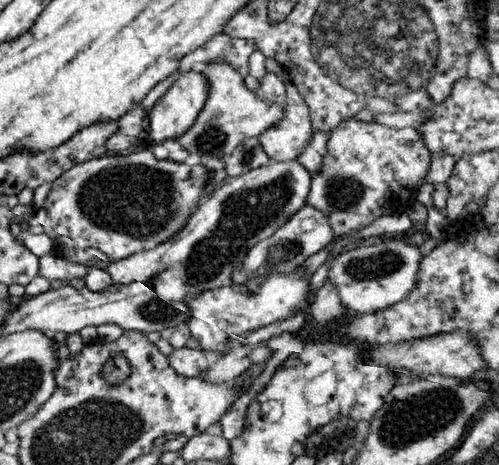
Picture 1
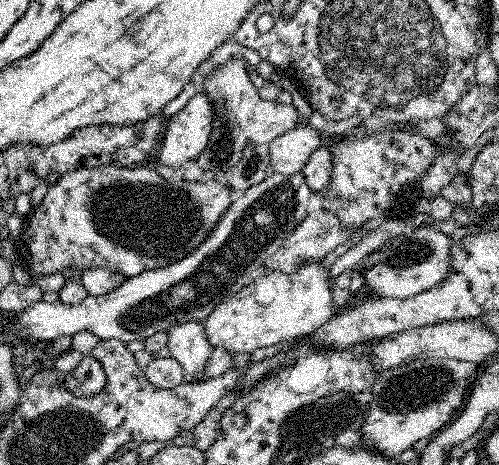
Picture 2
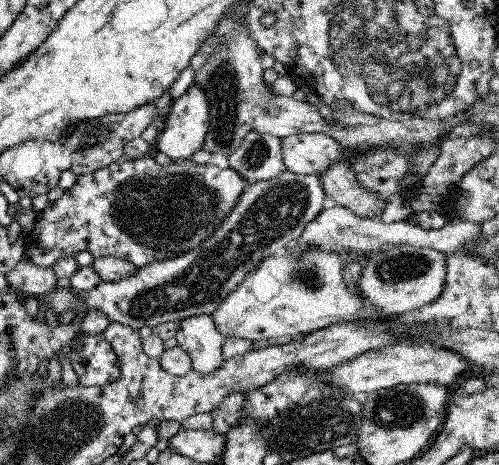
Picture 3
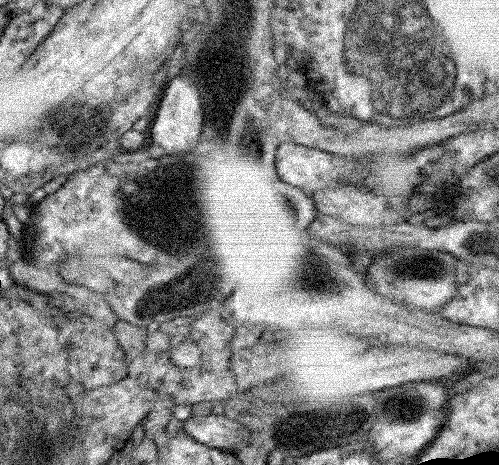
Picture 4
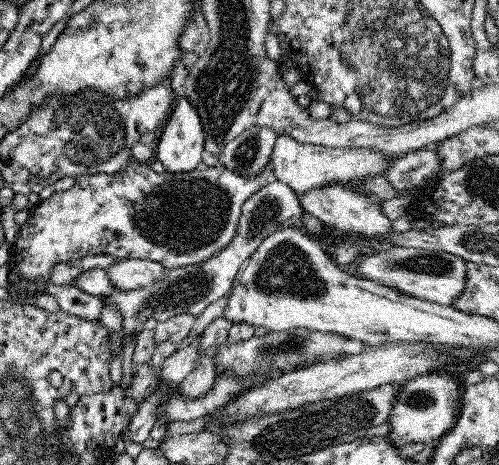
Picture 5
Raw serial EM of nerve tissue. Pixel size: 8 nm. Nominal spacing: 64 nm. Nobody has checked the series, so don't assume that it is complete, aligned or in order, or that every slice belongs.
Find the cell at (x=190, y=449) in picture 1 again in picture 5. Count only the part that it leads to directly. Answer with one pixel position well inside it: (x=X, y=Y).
(x=201, y=451)

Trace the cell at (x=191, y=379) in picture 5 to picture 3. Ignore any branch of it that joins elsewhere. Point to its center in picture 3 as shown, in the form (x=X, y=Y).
(x=198, y=335)

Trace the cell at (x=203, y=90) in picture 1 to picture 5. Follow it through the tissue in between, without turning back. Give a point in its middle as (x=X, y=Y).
(x=181, y=148)

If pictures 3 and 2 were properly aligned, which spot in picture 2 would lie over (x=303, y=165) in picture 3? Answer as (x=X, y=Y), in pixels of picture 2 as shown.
(x=291, y=166)

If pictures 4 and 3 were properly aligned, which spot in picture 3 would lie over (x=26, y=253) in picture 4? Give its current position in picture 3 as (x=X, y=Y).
(x=23, y=257)

